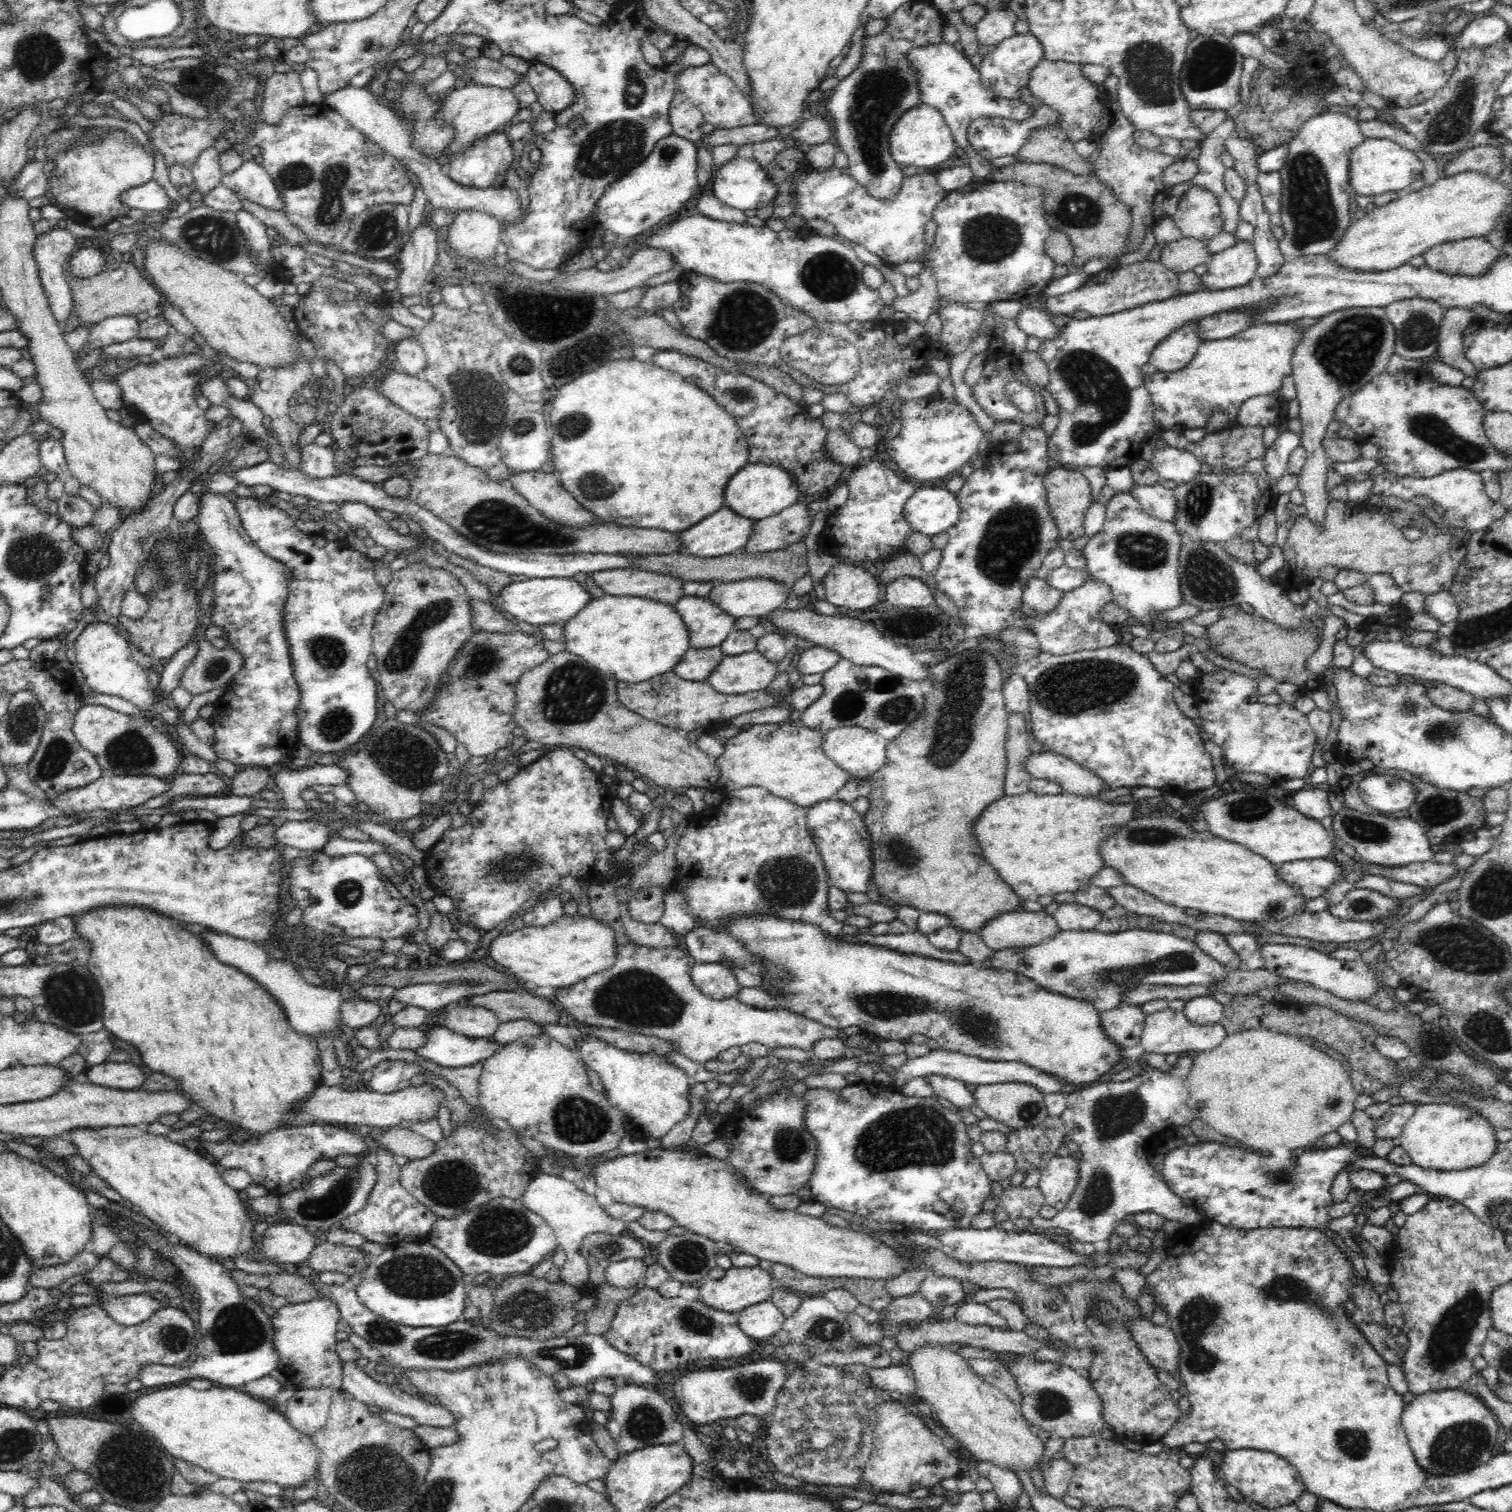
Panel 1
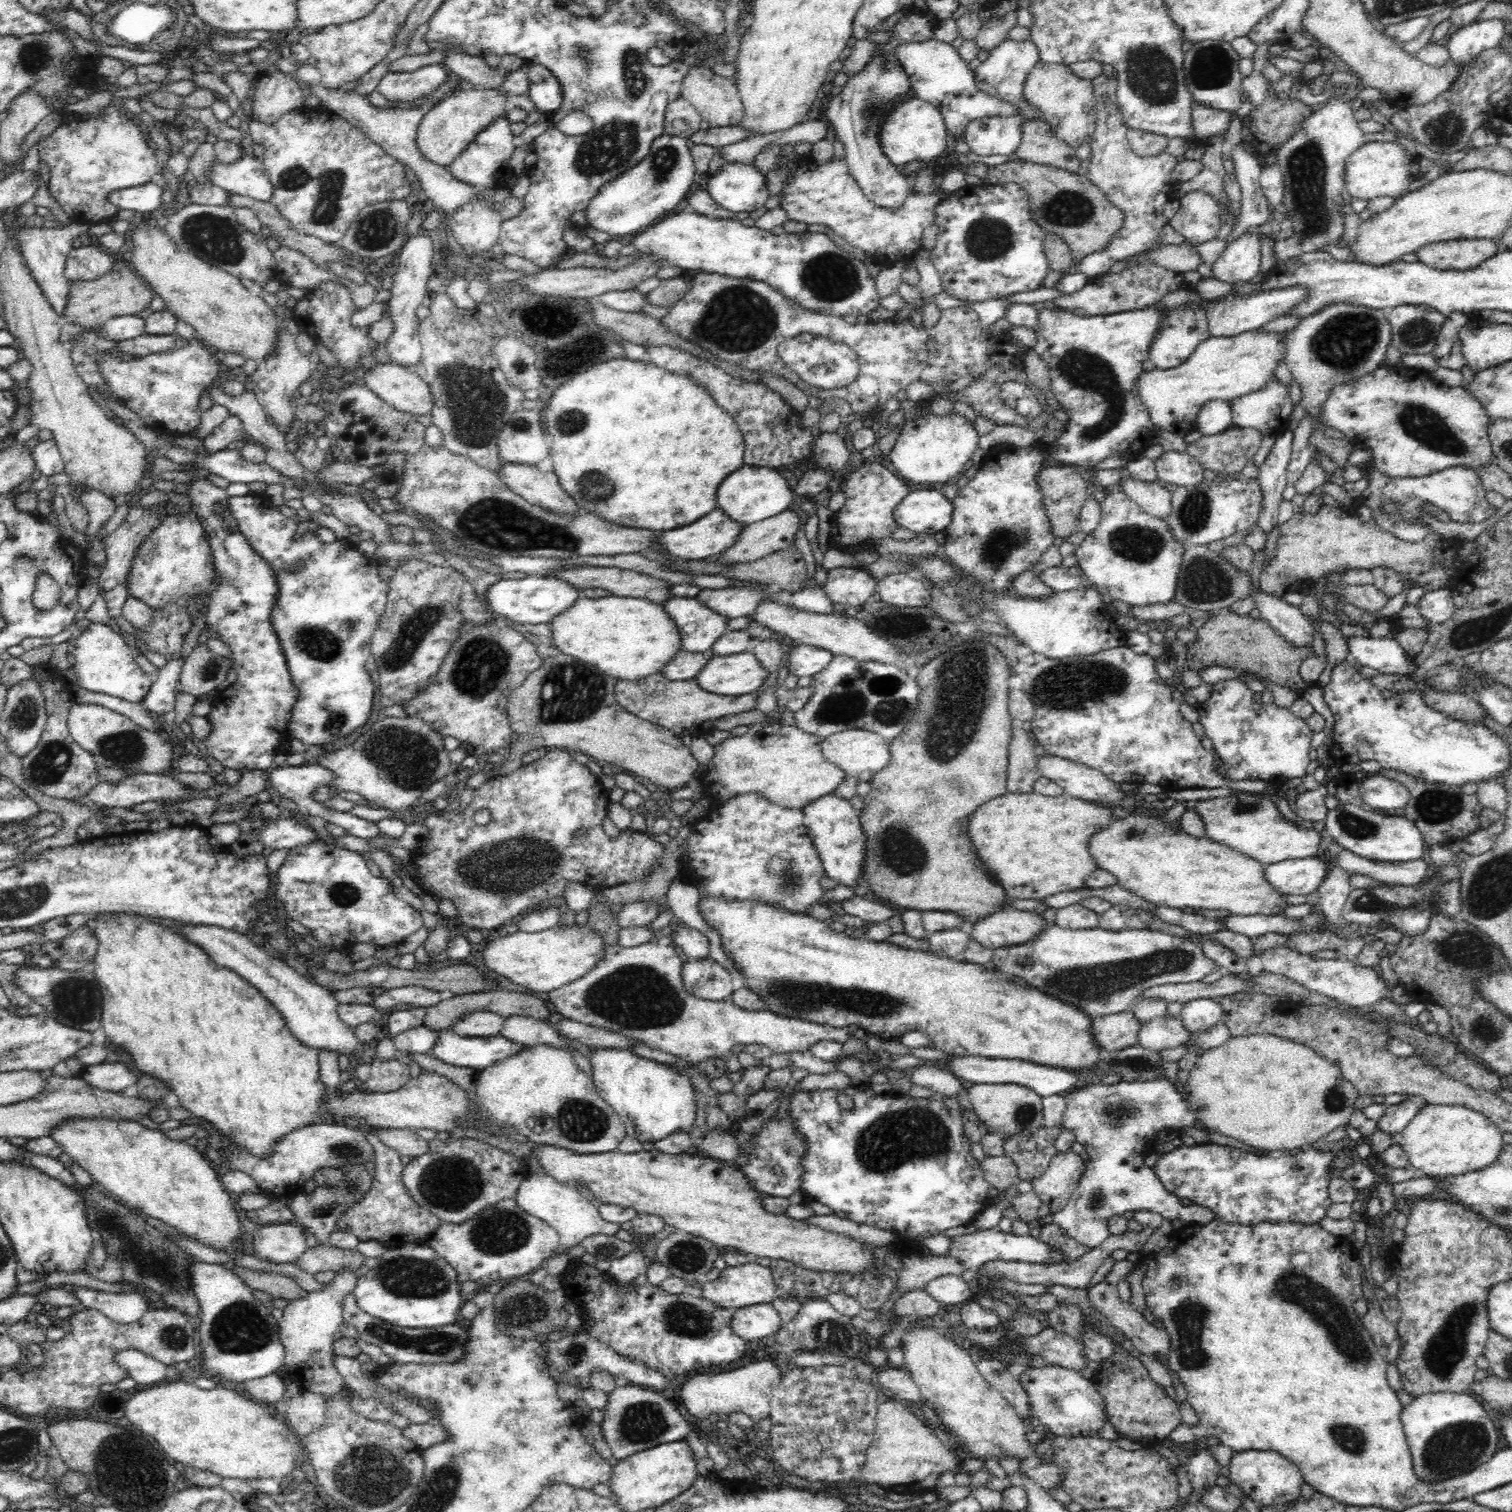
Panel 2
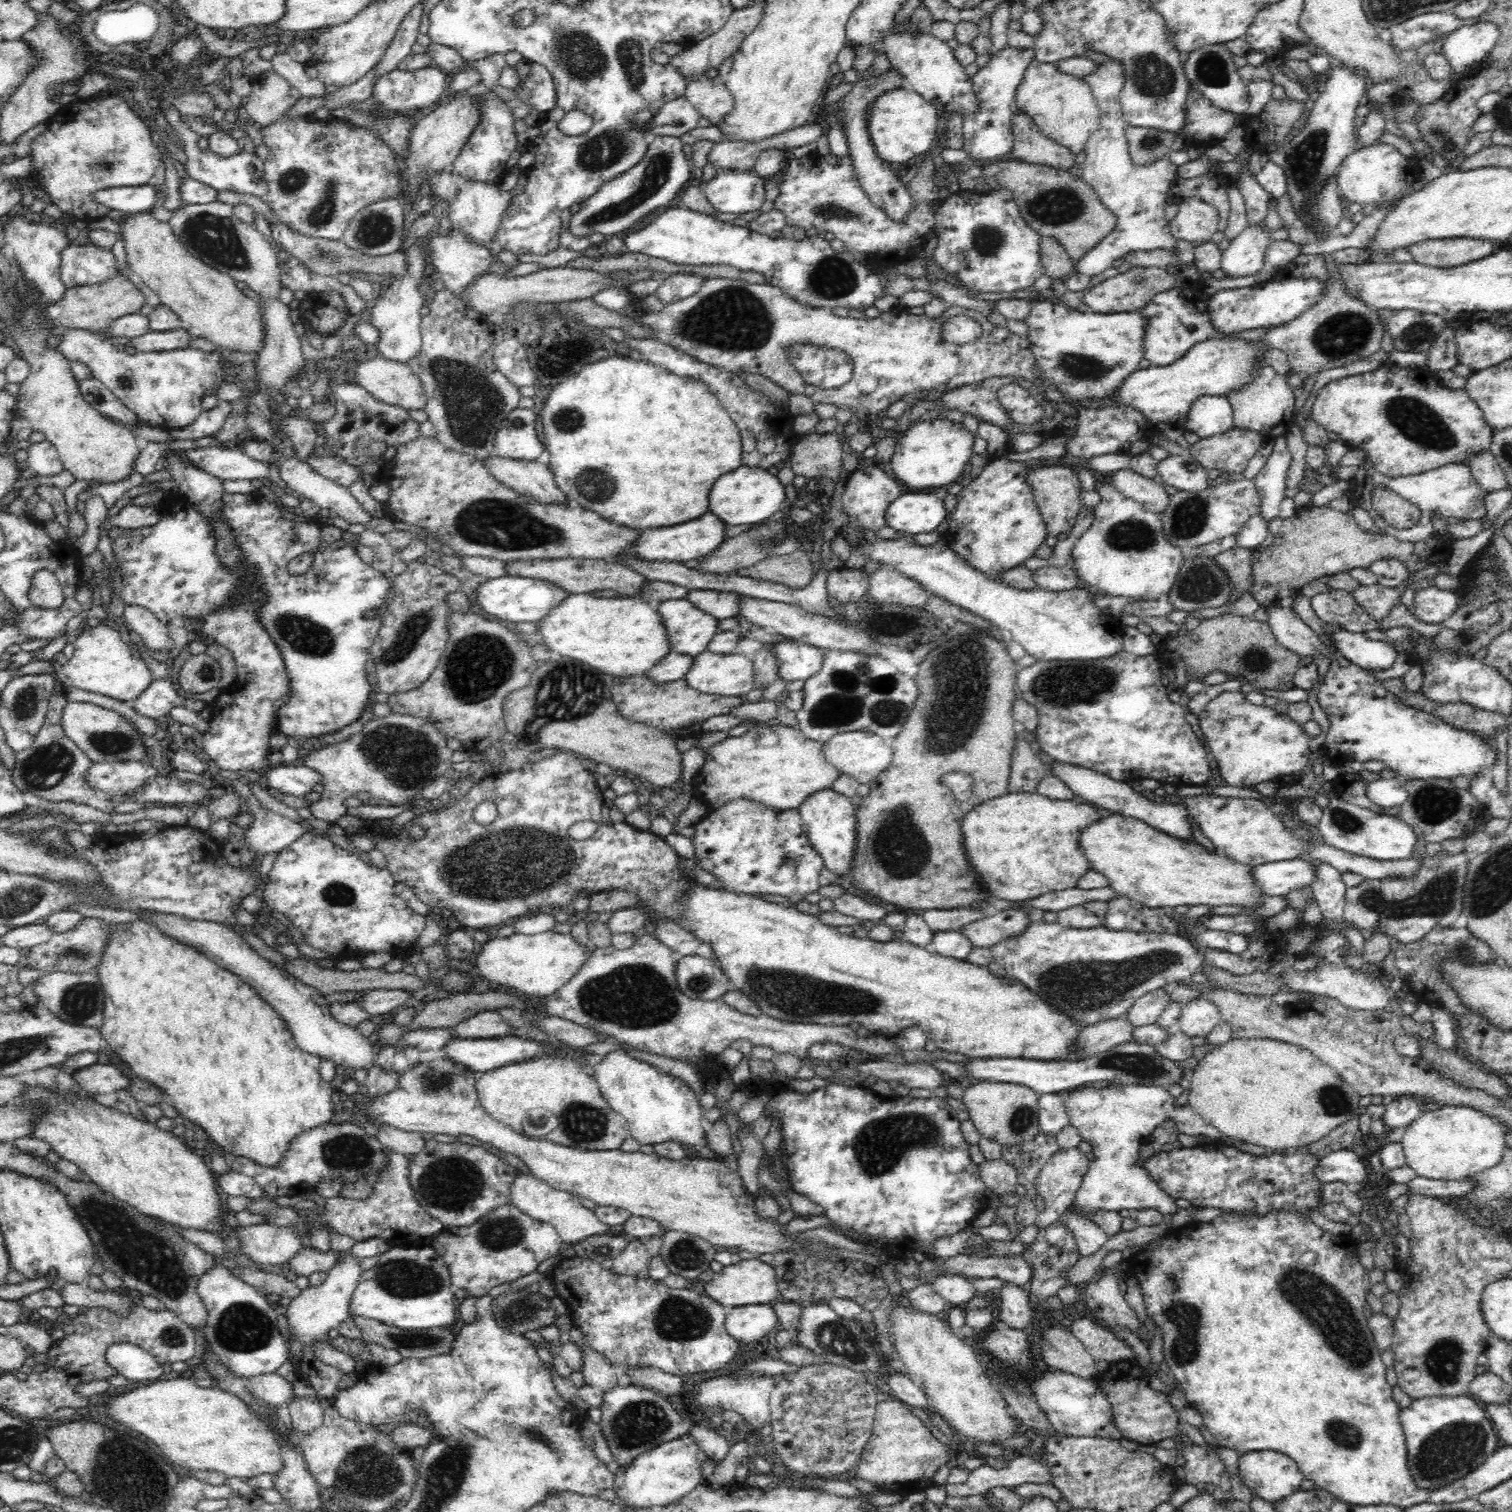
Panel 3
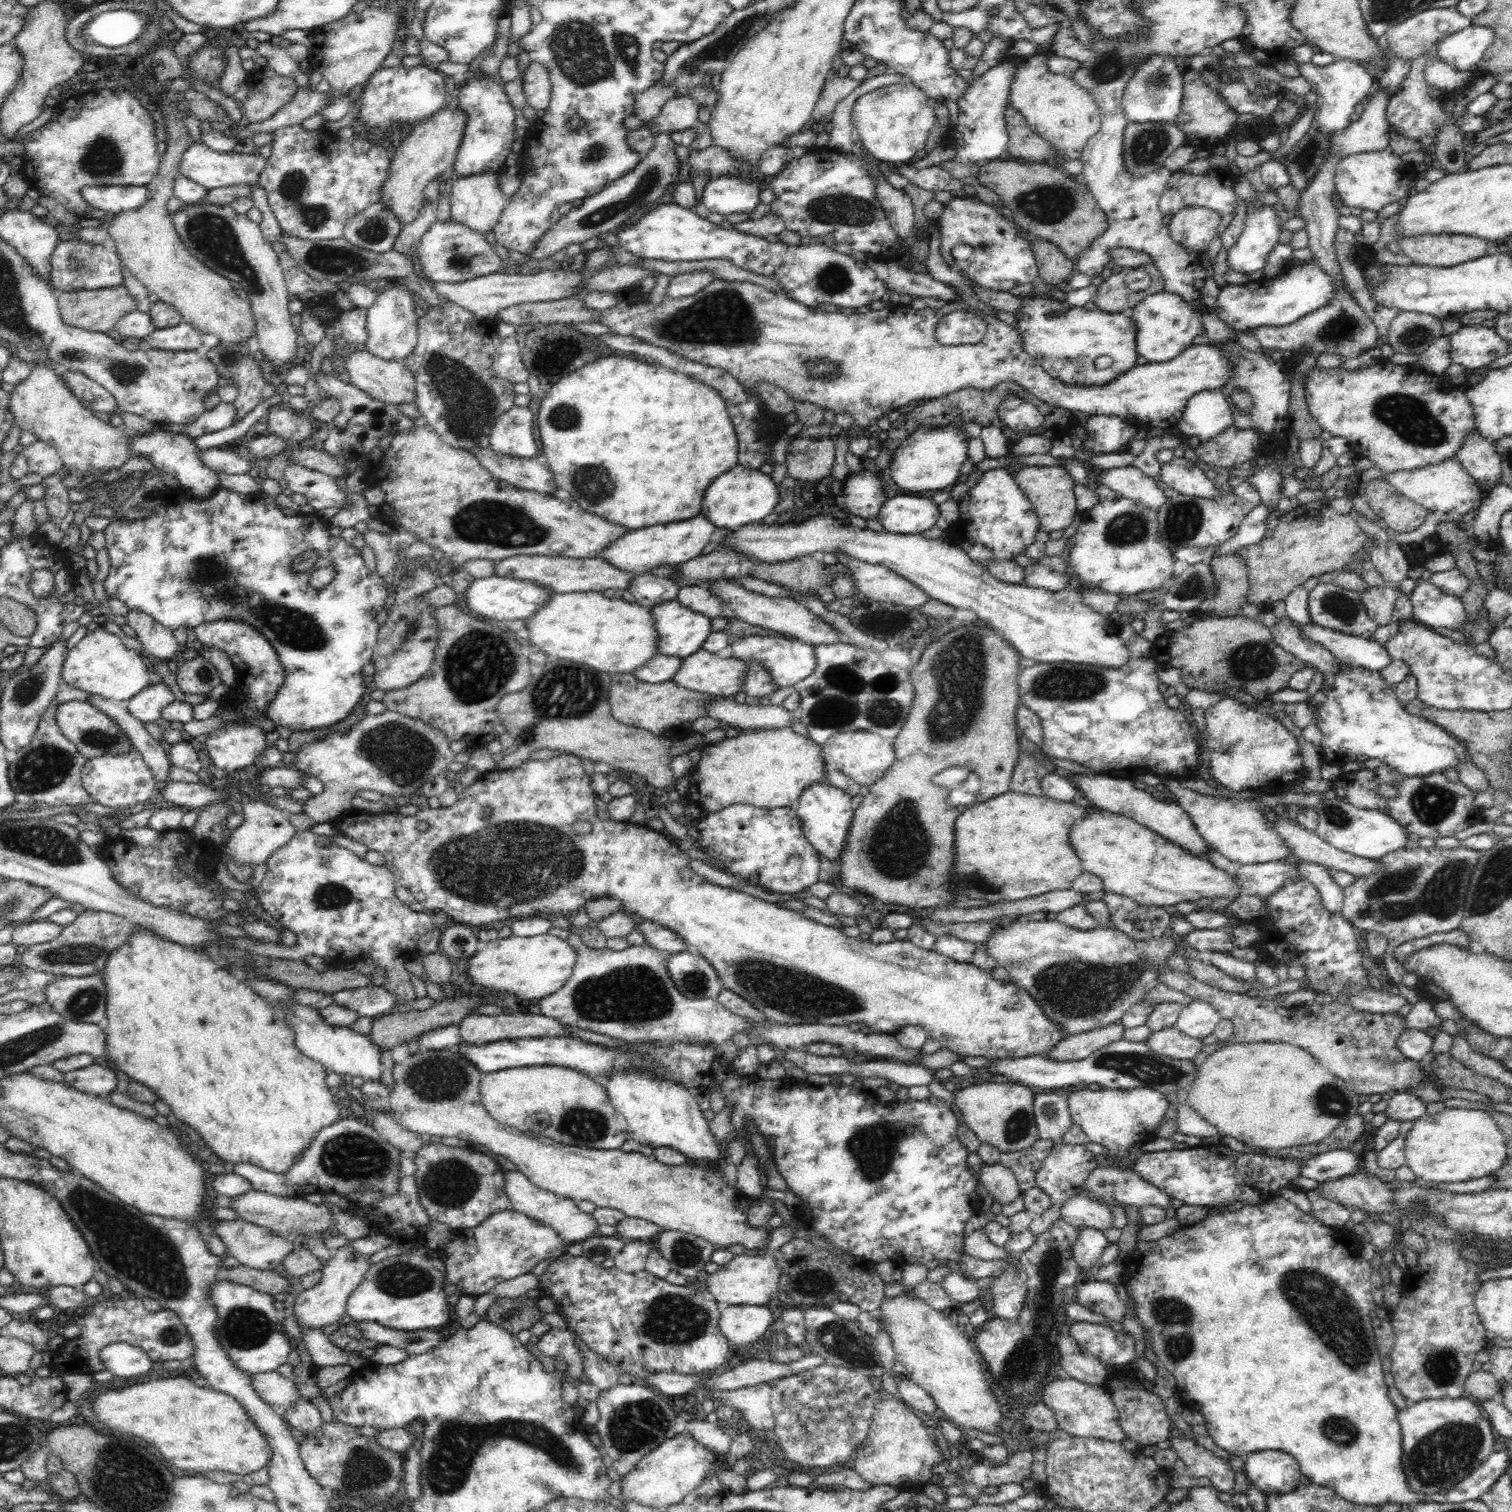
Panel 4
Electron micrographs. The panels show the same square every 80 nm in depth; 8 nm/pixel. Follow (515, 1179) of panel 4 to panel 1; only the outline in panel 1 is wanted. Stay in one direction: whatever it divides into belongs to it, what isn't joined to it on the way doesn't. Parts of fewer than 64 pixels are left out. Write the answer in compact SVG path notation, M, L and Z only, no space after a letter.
M542 1173L534 1176L520 1200L524 1208L539 1214L553 1228L558 1249L564 1250L567 1258L561 1268L560 1279L576 1288L589 1283L588 1261L579 1252L582 1240L594 1233L620 1235L627 1232L625 1221L608 1216L606 1211L598 1206L594 1196L588 1196L578 1190L573 1182L568 1182L563 1177Z

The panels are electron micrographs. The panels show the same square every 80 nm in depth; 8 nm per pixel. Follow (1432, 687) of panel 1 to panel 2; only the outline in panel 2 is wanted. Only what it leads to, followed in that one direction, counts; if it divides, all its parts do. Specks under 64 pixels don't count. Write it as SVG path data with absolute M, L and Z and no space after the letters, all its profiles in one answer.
M1425 690L1425 702L1432 710L1440 712L1462 723L1482 723L1484 725L1487 711L1476 698L1460 693L1442 693Z

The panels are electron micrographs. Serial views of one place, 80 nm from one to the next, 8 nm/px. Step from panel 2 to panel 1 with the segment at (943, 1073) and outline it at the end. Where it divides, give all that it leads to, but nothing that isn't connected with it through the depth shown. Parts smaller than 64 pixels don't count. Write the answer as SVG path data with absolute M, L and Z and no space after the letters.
M928 1073L925 1076L929 1080L933 1094L936 1097L942 1096L952 1102L953 1108L969 1108L974 1102L972 1087L958 1079L948 1076Z

